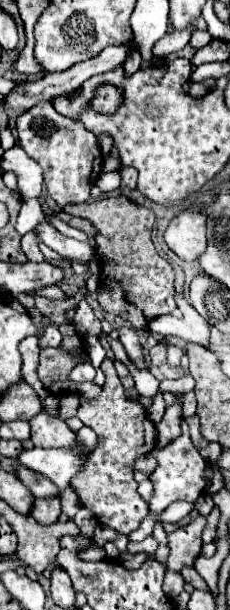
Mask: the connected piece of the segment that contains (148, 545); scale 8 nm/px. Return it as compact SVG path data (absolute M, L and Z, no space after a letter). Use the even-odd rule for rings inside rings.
M152 534L140 544L132 544L132 542L128 544L130 554L148 554L150 558L156 558L156 550L158 550L158 542L156 542L156 538Z

